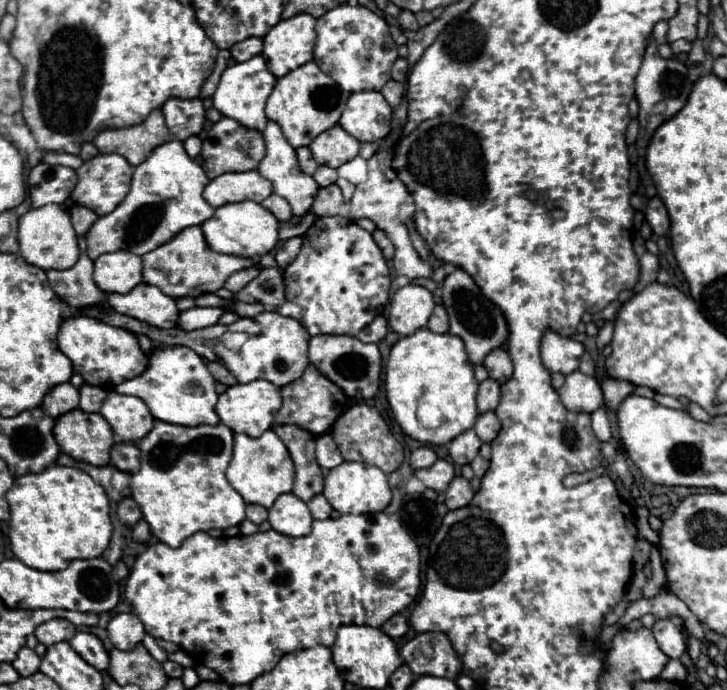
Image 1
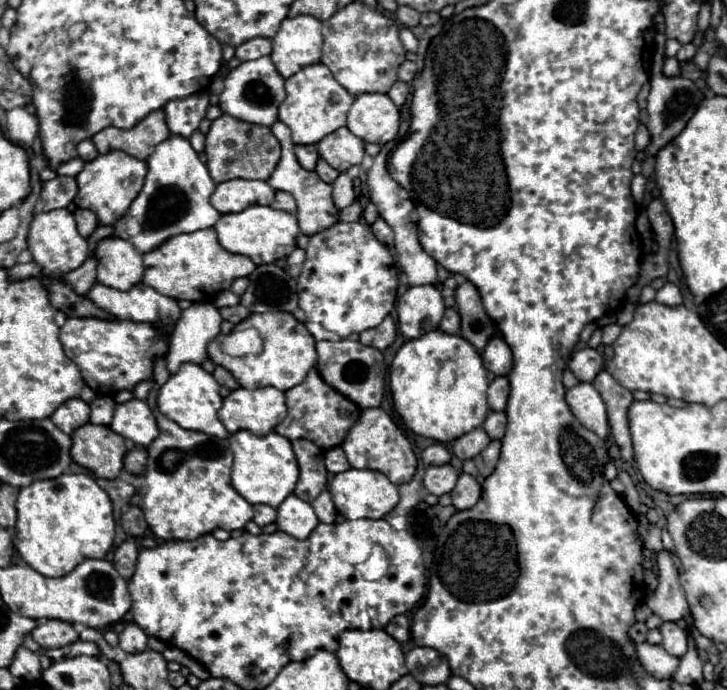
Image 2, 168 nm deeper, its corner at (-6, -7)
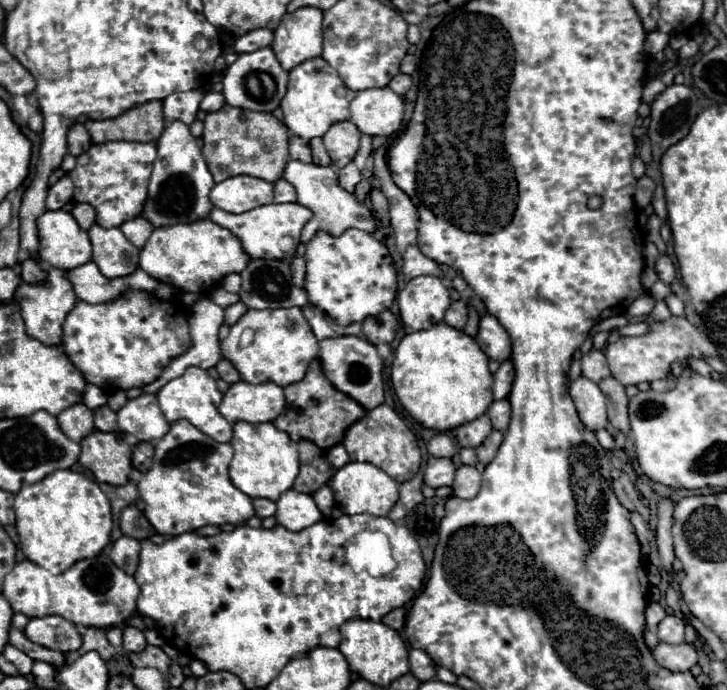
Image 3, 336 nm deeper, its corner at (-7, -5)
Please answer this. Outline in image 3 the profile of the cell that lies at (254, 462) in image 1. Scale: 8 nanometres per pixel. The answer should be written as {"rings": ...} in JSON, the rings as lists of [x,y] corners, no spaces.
{"rings":[[[234,423],[234,437],[230,441],[234,447],[234,457],[230,461],[230,479],[232,483],[246,493],[248,497],[266,497],[270,501],[278,501],[278,497],[292,489],[294,479],[298,475],[298,449],[296,443],[274,423]]]}

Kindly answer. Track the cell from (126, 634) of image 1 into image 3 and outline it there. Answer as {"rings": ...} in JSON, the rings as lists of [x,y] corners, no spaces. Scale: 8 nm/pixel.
{"rings":[[[126,627],[124,629],[124,643],[122,647],[126,651],[144,651],[146,647],[146,639],[144,639],[144,633],[136,627]]]}

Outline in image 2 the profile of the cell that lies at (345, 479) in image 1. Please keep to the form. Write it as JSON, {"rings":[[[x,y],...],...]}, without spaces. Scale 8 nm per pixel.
{"rings":[[[347,469],[331,477],[329,493],[337,511],[345,519],[381,519],[393,511],[399,503],[397,487],[379,471],[361,471],[361,469]]]}

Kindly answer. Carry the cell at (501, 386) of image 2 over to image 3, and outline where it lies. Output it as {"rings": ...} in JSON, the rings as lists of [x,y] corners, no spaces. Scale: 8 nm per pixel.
{"rings":[[[508,359],[508,361],[502,361],[500,369],[494,373],[494,385],[492,385],[494,399],[506,399],[512,389],[512,381],[514,381],[514,365]]]}

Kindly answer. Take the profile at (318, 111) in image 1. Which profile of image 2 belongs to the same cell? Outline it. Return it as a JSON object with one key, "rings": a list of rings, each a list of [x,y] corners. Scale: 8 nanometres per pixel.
{"rings":[[[323,63],[303,67],[299,73],[285,81],[285,89],[287,97],[279,105],[279,121],[283,121],[291,129],[295,145],[315,145],[335,129],[343,127],[347,111],[355,101],[355,97],[335,81],[331,71]]]}

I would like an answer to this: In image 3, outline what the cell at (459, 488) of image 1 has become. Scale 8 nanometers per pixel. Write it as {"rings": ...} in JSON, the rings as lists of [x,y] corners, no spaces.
{"rings":[[[462,465],[458,471],[456,471],[456,479],[454,479],[454,495],[456,497],[462,497],[462,499],[472,499],[478,495],[480,491],[480,481],[482,481],[482,475],[478,473],[476,467],[472,465]]]}

